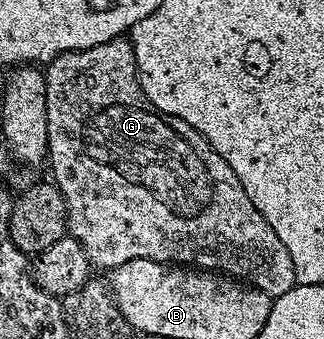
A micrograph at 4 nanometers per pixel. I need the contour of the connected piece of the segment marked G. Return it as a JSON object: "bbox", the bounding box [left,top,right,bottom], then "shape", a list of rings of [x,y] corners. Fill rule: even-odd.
{"bbox":[45,38,296,297],"shape":[[[119,38],[109,40],[100,46],[92,46],[88,50],[76,50],[75,52],[59,51],[60,54],[51,62],[45,65],[46,73],[46,113],[48,114],[48,165],[54,171],[53,183],[58,185],[60,194],[64,194],[66,203],[66,227],[69,235],[80,242],[80,246],[86,251],[91,265],[95,269],[106,268],[113,270],[119,268],[124,262],[133,260],[155,260],[161,264],[171,266],[193,266],[198,270],[209,270],[215,274],[221,274],[227,278],[233,278],[239,282],[245,282],[249,287],[257,288],[259,292],[267,292],[270,297],[283,296],[292,290],[296,283],[294,279],[294,267],[292,258],[276,238],[276,230],[264,222],[260,210],[252,206],[252,198],[244,194],[244,186],[240,186],[240,178],[232,174],[232,166],[212,150],[212,146],[197,132],[188,122],[184,122],[175,116],[164,114],[148,102],[144,90],[138,81],[136,70],[136,58],[134,48],[130,45],[129,39]]]}

